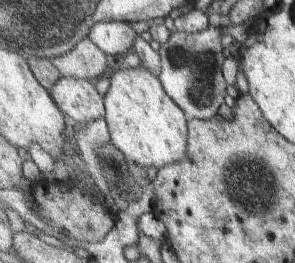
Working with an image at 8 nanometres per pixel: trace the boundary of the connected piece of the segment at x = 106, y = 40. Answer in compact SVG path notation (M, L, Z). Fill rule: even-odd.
M108 21L96 23L88 37L112 58L131 52L139 34L128 22Z

